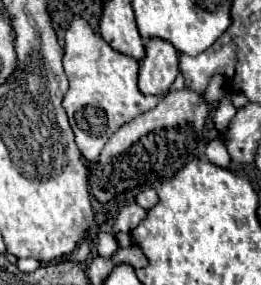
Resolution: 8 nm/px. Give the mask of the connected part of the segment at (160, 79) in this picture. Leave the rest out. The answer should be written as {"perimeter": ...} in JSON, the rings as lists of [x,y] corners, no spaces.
{"perimeter":[[[161,38],[145,42],[145,58],[139,62],[139,90],[143,94],[167,94],[179,74],[179,56],[173,44]]]}

